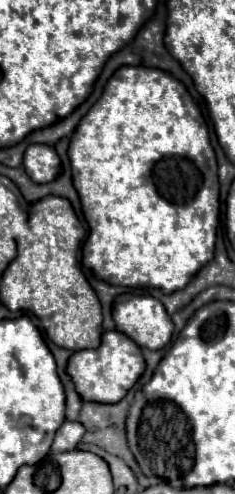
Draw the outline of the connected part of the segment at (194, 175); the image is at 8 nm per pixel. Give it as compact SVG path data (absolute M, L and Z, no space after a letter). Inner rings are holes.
M135 66L121 67L115 71L115 75L109 79L101 99L91 107L91 111L81 119L75 132L70 138L69 159L71 159L71 171L73 171L73 185L79 193L81 207L89 225L89 237L83 245L83 263L91 267L103 281L111 285L123 285L123 287L157 287L167 293L181 289L187 285L187 281L213 259L215 251L215 235L217 235L217 223L219 223L219 181L217 181L217 163L215 153L209 143L209 131L201 117L199 107L195 105L193 97L185 89L185 85L175 79L171 73L153 69L153 67Z

